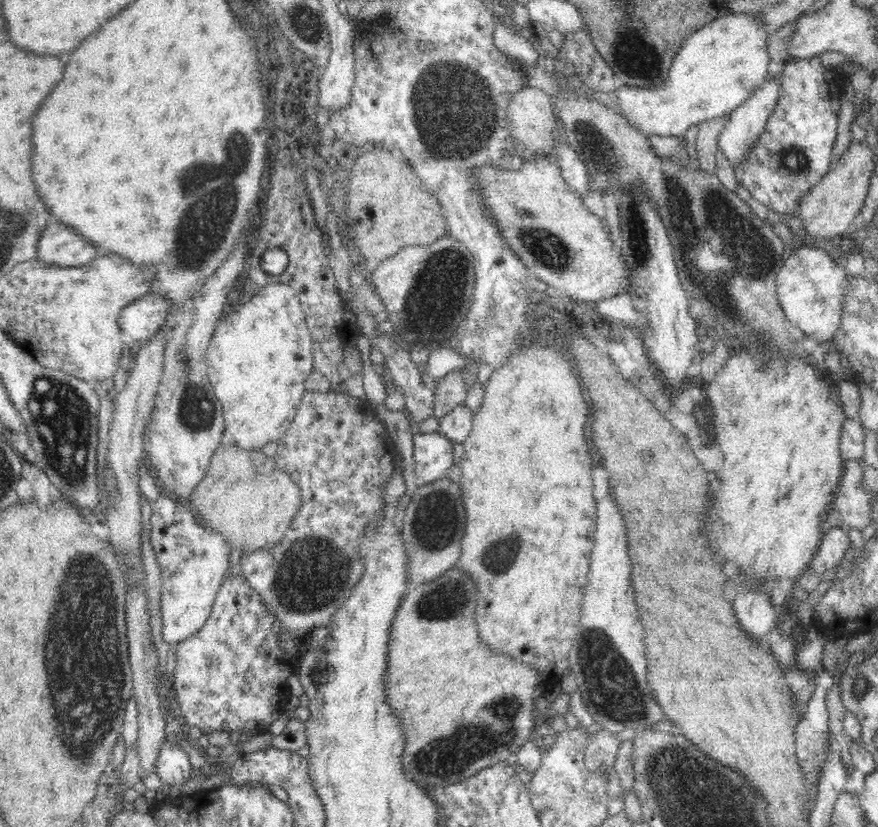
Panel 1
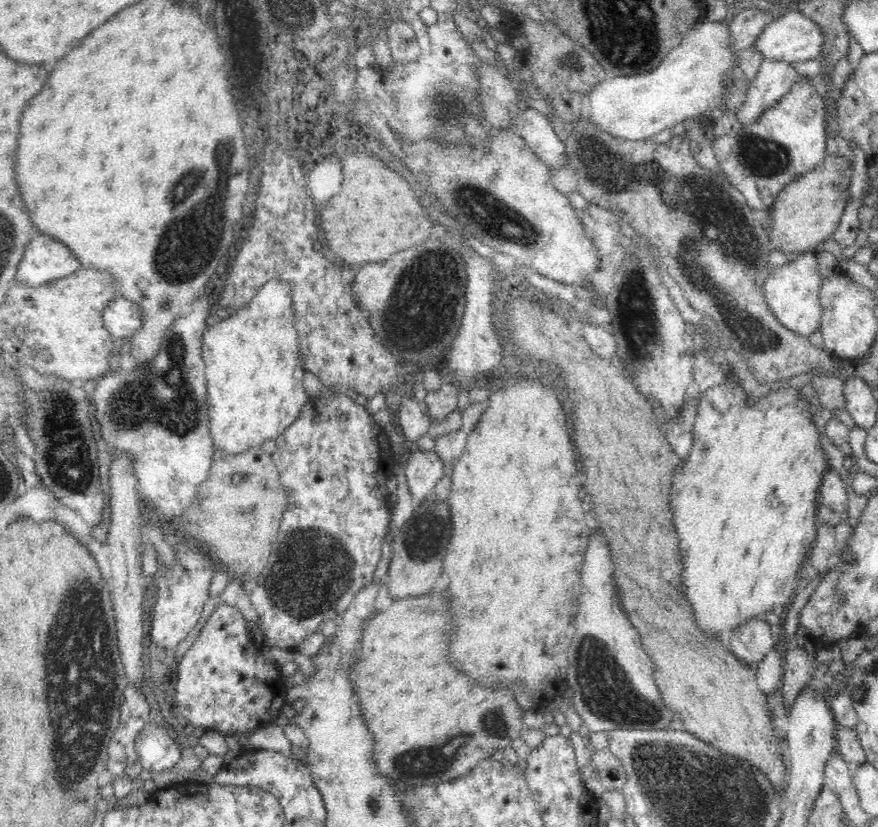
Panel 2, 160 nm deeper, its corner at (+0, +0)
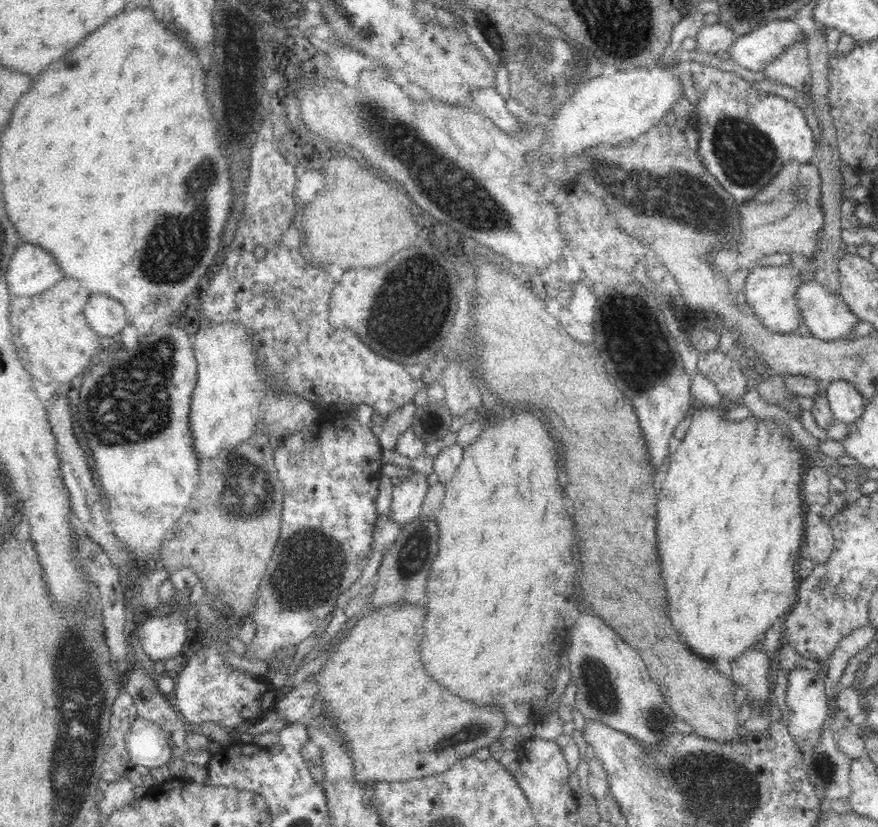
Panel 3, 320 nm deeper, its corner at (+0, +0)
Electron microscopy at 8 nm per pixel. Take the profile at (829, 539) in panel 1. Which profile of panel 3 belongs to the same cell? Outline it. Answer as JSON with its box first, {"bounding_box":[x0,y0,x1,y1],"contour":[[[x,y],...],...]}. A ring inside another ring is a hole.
{"bounding_box":[803,514,834,564],"contour":[[[804,514],[805,537],[803,538],[803,555],[816,564],[824,564],[830,559],[834,546],[834,537],[829,521],[822,514]]]}

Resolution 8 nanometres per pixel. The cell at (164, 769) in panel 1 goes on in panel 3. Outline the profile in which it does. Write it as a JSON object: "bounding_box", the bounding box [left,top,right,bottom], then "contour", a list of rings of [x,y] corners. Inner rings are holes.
{"bounding_box":[125,717,171,769],"contour":[[[136,717],[125,734],[126,750],[132,764],[146,766],[149,769],[166,764],[171,758],[168,738],[169,734],[160,725]]]}

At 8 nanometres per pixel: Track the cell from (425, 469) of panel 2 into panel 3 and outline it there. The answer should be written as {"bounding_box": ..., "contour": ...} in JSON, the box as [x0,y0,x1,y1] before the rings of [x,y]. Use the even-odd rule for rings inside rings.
{"bounding_box":[389,472,428,526],"contour":[[[414,472],[408,478],[397,480],[392,491],[391,505],[389,506],[389,517],[397,524],[404,526],[414,522],[422,512],[422,502],[428,492],[426,475]]]}

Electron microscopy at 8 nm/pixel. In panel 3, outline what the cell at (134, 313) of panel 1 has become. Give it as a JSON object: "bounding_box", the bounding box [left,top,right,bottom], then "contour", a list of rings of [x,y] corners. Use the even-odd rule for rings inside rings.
{"bounding_box":[83,295,130,340],"contour":[[[90,295],[83,315],[89,327],[106,340],[130,323],[123,304],[106,295]]]}

